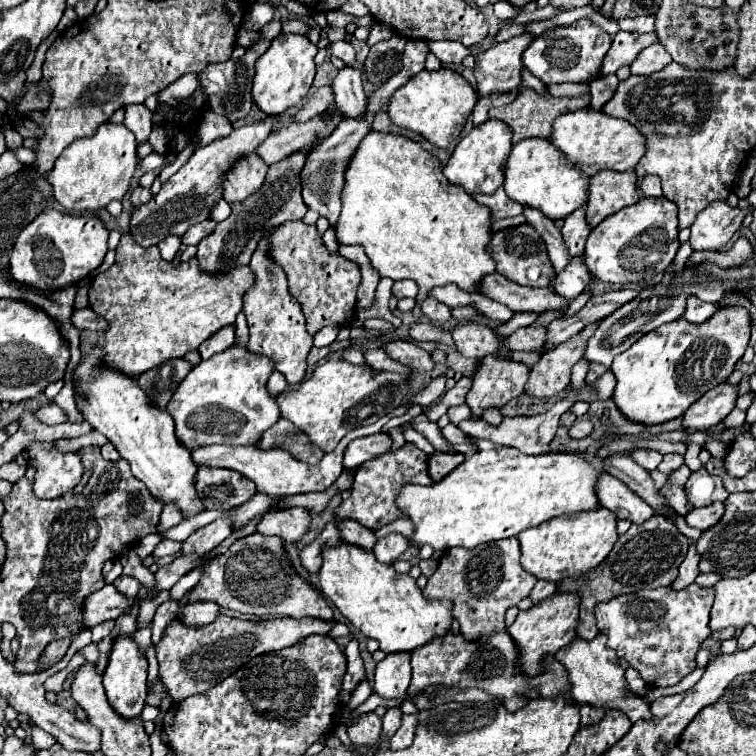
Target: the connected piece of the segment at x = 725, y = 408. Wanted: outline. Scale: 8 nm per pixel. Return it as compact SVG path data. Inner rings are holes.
M729 382L711 388L711 392L703 394L703 398L693 402L683 414L685 428L709 428L719 424L735 408L737 390L739 388Z

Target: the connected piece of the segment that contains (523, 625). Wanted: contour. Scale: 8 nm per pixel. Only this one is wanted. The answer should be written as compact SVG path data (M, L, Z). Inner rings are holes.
M555 594L527 612L519 612L517 620L509 626L509 636L513 638L519 650L519 670L527 676L539 674L543 670L543 660L551 654L557 654L561 648L573 642L575 628L579 618L579 598L577 594Z

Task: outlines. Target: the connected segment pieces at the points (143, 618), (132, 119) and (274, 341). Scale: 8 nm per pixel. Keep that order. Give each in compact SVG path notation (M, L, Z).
M141 585L138 591L138 598L141 600L141 605L137 619L137 630L149 624L152 621L156 609L159 607L159 605L170 599L169 591L166 590L160 591L158 595L153 599L147 599L146 594L147 589L144 589L144 586Z
M125 106L125 122L123 122L137 138L137 144L143 144L149 140L151 134L151 112L143 106Z
M267 234L267 238L263 238L259 242L259 248L255 250L253 258L251 258L251 270L255 270L255 286L251 290L247 290L247 294L243 296L243 314L247 316L247 324L249 324L249 342L247 342L247 348L253 352L253 354L259 354L259 356L267 356L273 360L275 364L275 370L279 370L287 384L299 384L303 378L305 378L305 370L307 370L307 354L309 350L313 348L313 336L305 330L305 318L303 318L303 312L299 308L299 302L295 298L291 298L289 290L287 290L287 276L285 272L269 258L267 254L267 240L269 240L271 234Z

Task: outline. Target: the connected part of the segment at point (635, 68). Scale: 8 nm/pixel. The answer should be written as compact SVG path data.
M655 42L639 52L635 62L631 64L631 74L647 76L647 74L663 70L669 64L671 64L671 56L665 52L665 48L659 42Z

